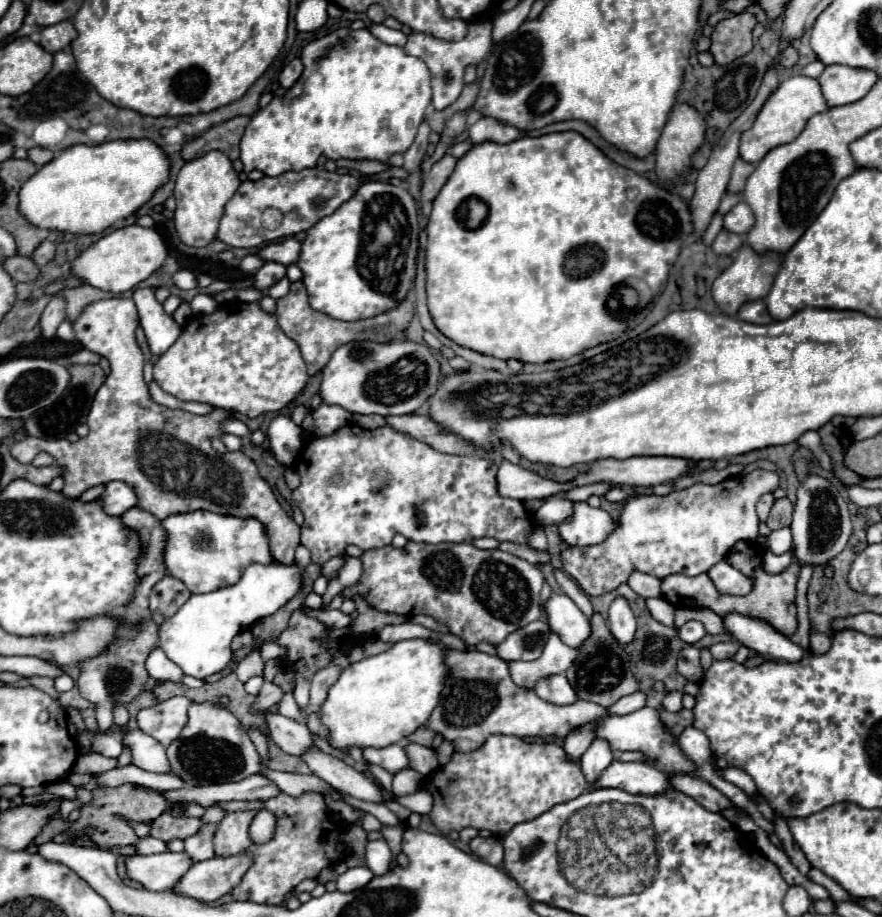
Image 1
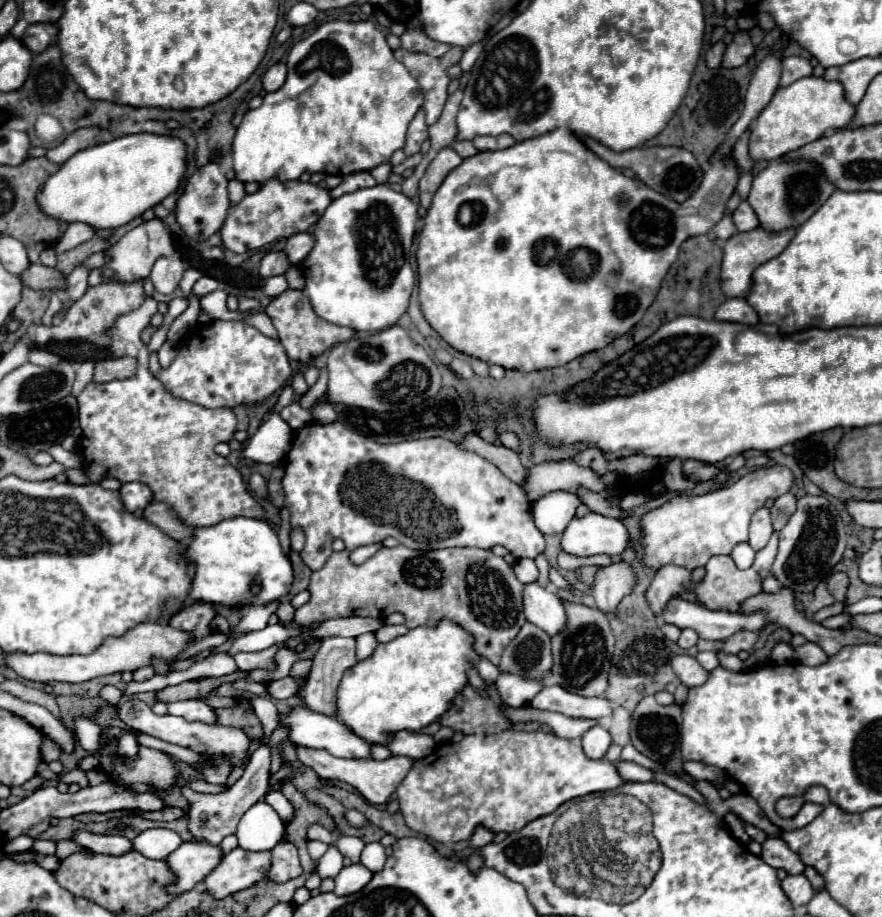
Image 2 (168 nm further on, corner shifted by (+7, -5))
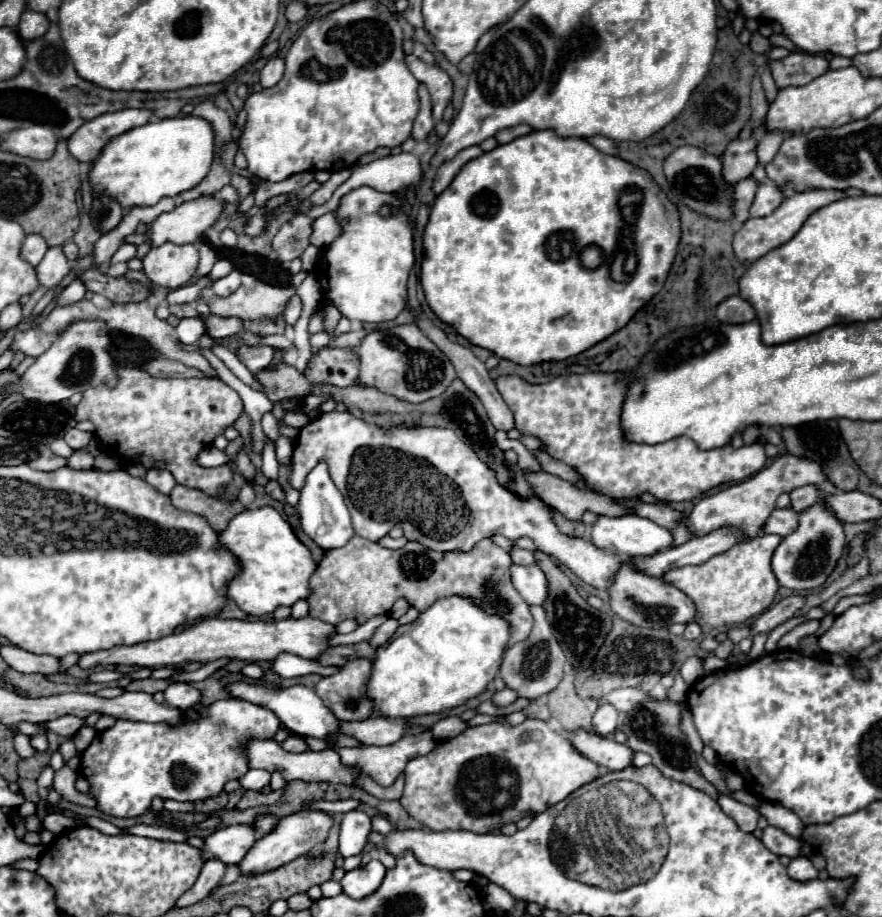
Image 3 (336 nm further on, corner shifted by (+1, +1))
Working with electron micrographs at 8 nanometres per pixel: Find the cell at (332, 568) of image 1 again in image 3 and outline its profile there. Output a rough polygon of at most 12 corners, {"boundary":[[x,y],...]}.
{"boundary":[[352,537],[310,579],[310,615],[364,623],[404,597],[468,597],[532,629],[510,555]]}

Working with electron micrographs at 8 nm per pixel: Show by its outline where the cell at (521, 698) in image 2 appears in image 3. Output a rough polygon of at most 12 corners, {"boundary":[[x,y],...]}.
{"boundary":[[510,687],[496,691],[492,701],[496,705],[510,705],[518,693]]}

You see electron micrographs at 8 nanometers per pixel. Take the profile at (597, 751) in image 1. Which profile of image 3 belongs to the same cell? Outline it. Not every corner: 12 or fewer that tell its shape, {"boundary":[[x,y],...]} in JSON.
{"boundary":[[600,705],[592,717],[594,733],[610,735],[618,727],[618,711]]}

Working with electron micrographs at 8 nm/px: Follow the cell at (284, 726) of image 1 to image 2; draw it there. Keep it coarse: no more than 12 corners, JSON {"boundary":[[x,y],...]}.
{"boundary":[[298,747],[322,779],[352,785],[372,805],[388,803],[410,757],[340,759]]}

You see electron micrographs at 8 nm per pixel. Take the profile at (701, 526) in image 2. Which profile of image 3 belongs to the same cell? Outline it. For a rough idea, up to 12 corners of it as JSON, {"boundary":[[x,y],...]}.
{"boundary":[[786,453],[756,475],[702,497],[692,537],[724,525],[752,541],[780,493],[818,485],[818,463]]}

